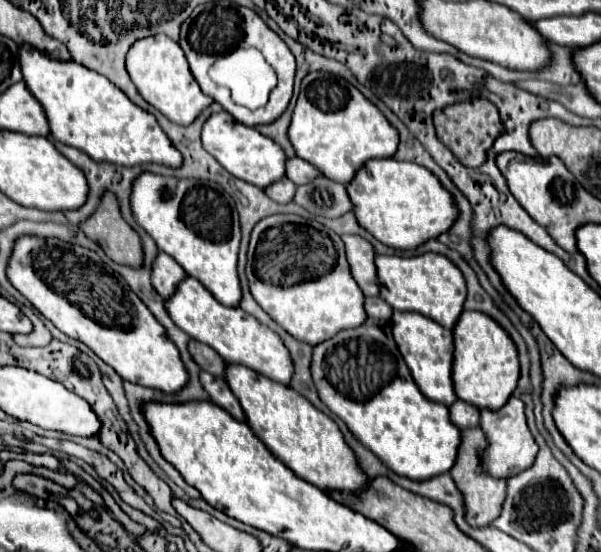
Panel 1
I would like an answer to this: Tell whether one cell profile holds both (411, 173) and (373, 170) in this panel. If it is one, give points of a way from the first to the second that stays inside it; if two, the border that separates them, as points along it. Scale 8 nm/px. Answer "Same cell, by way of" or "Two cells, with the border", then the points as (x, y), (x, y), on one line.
Same cell, by way of (394, 169)

